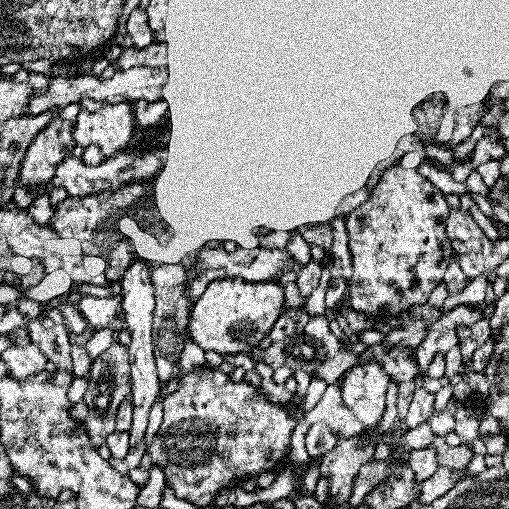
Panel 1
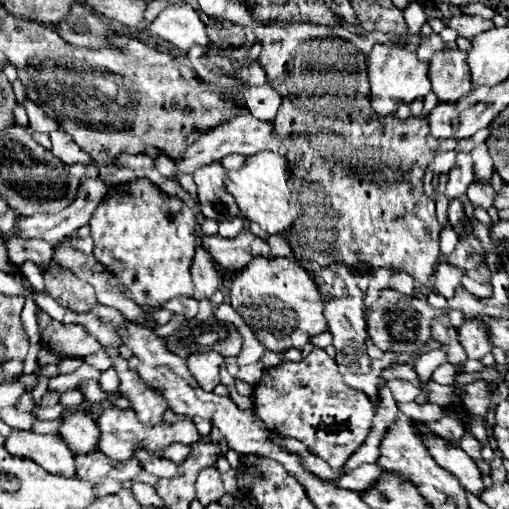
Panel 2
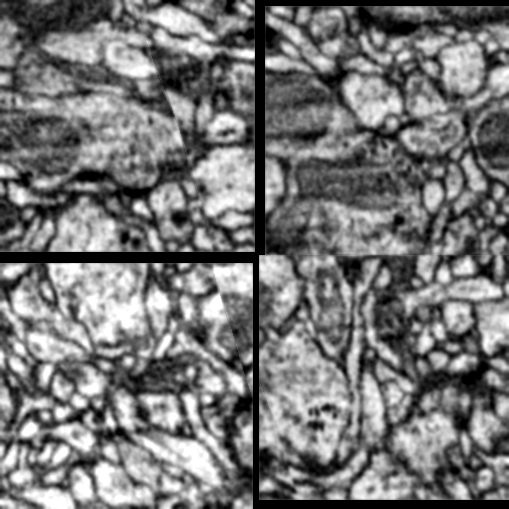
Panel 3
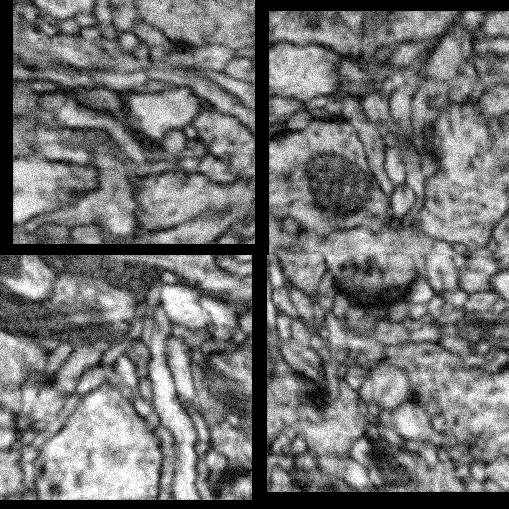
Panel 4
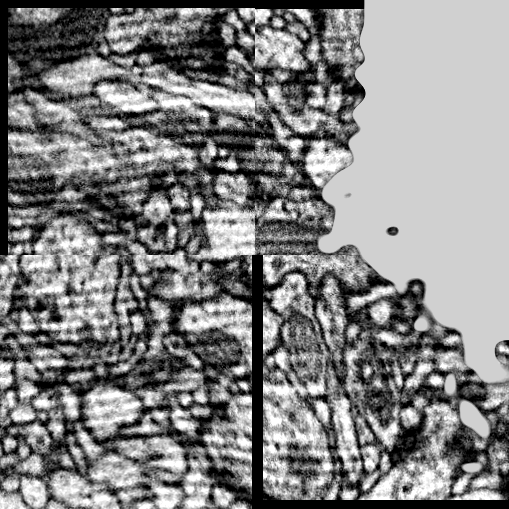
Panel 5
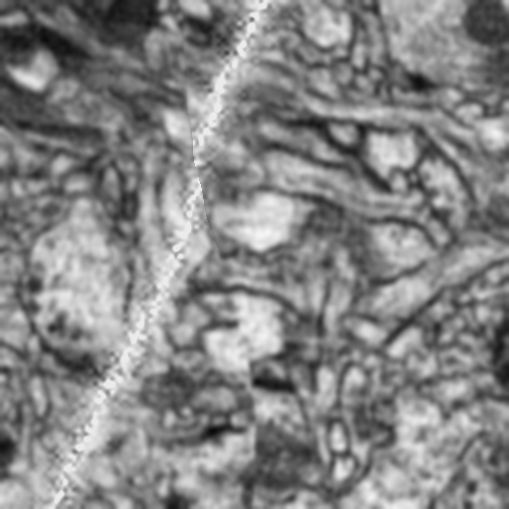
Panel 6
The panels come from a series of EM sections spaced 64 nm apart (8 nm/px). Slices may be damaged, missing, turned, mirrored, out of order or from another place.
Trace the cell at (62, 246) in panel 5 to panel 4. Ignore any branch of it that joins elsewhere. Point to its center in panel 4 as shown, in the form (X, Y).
(95, 472)

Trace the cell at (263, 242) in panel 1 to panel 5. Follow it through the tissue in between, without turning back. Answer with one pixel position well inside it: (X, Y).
(168, 257)

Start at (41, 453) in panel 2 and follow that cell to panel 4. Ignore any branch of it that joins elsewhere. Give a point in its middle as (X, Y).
(357, 476)

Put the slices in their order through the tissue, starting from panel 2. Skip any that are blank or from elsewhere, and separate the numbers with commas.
2, 3, 5, 1, 6, 4

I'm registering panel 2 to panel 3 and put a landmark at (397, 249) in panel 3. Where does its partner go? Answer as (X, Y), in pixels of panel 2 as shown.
(406, 242)

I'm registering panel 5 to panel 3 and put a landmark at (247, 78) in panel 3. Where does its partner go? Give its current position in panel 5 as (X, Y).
(242, 142)

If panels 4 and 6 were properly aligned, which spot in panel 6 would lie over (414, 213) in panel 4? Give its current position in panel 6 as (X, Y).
(354, 481)

